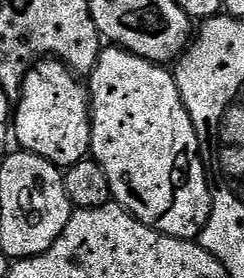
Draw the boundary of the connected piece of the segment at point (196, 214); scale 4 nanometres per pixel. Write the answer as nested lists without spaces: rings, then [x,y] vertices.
[[[109,46],[102,51],[99,62],[95,70],[88,77],[87,88],[91,93],[91,119],[93,122],[93,142],[91,145],[92,159],[107,174],[107,182],[111,182],[113,200],[121,207],[128,210],[137,220],[142,220],[148,228],[154,228],[156,232],[167,234],[171,238],[180,240],[196,241],[201,235],[201,231],[207,226],[209,215],[213,209],[213,193],[211,191],[211,180],[207,175],[204,159],[201,155],[201,143],[195,134],[195,126],[191,122],[191,114],[181,97],[181,91],[177,85],[176,75],[172,71],[168,72],[168,67],[156,64],[153,60],[148,60],[142,56],[137,56],[134,52],[127,51],[126,48]]]

